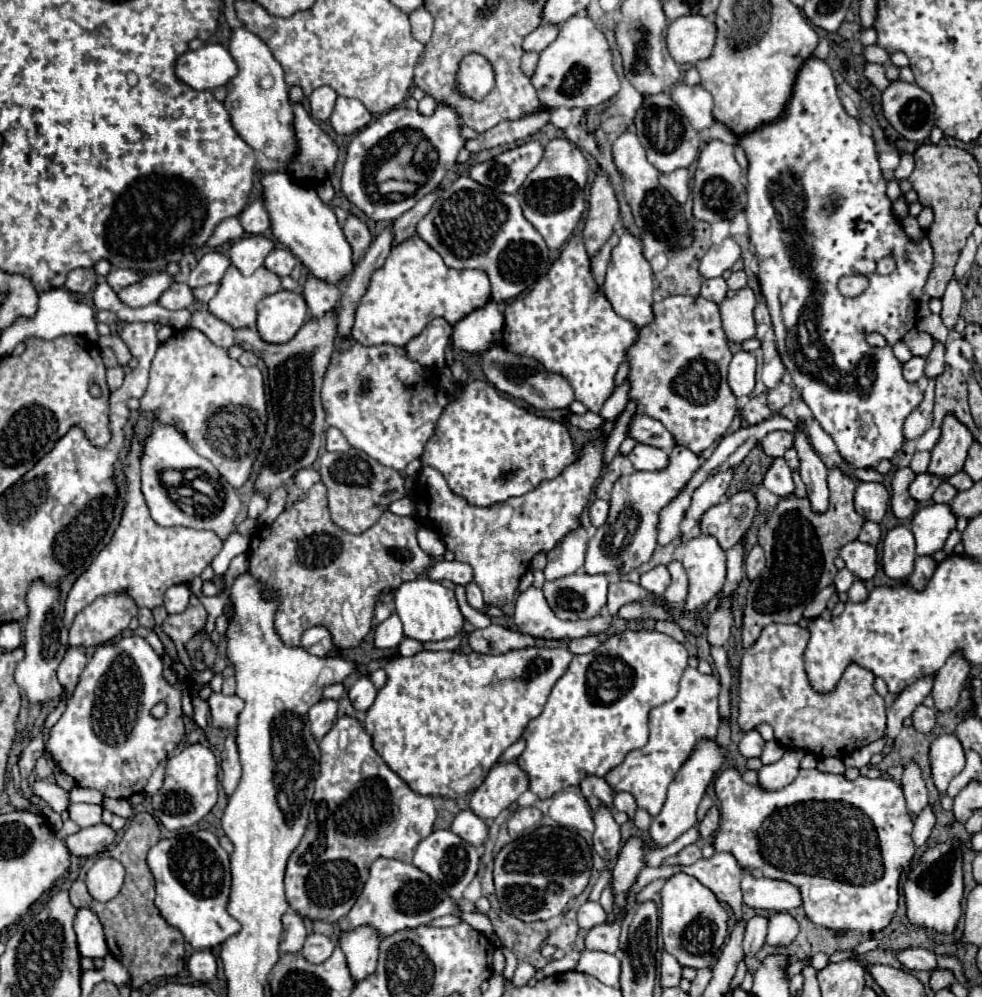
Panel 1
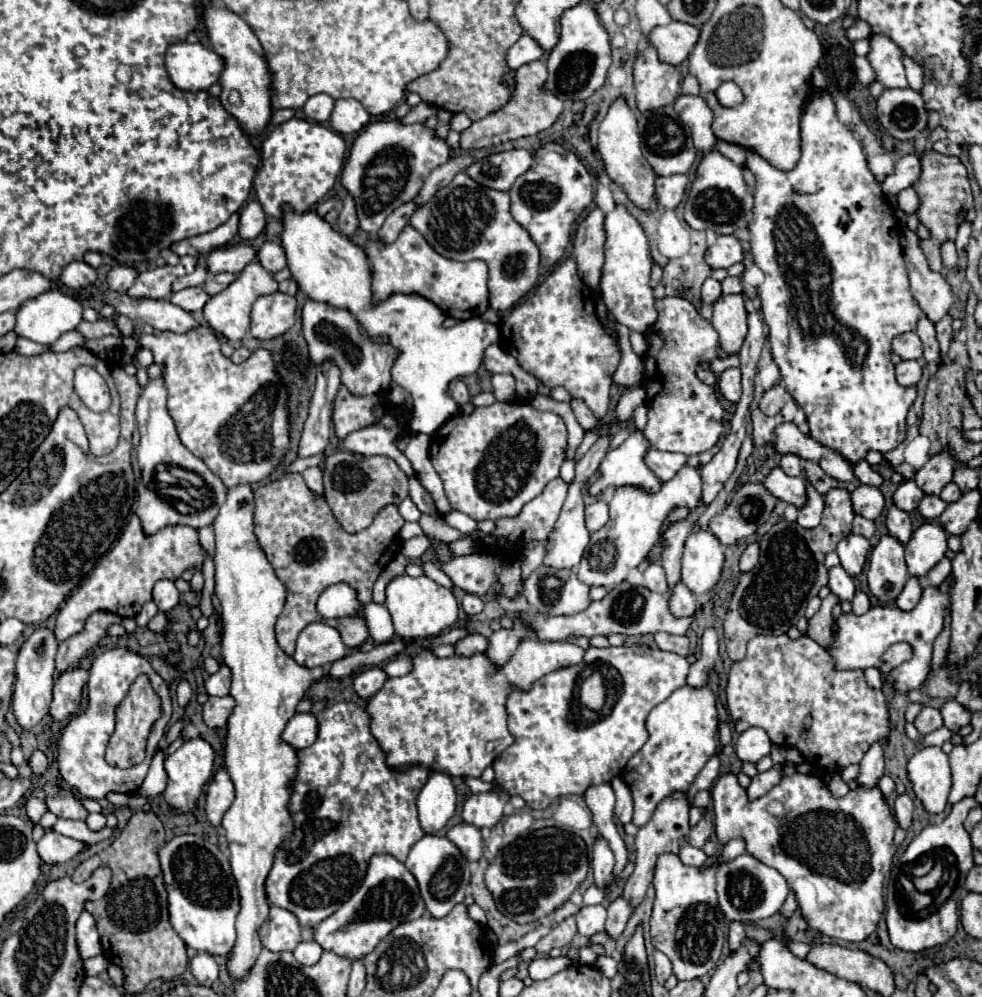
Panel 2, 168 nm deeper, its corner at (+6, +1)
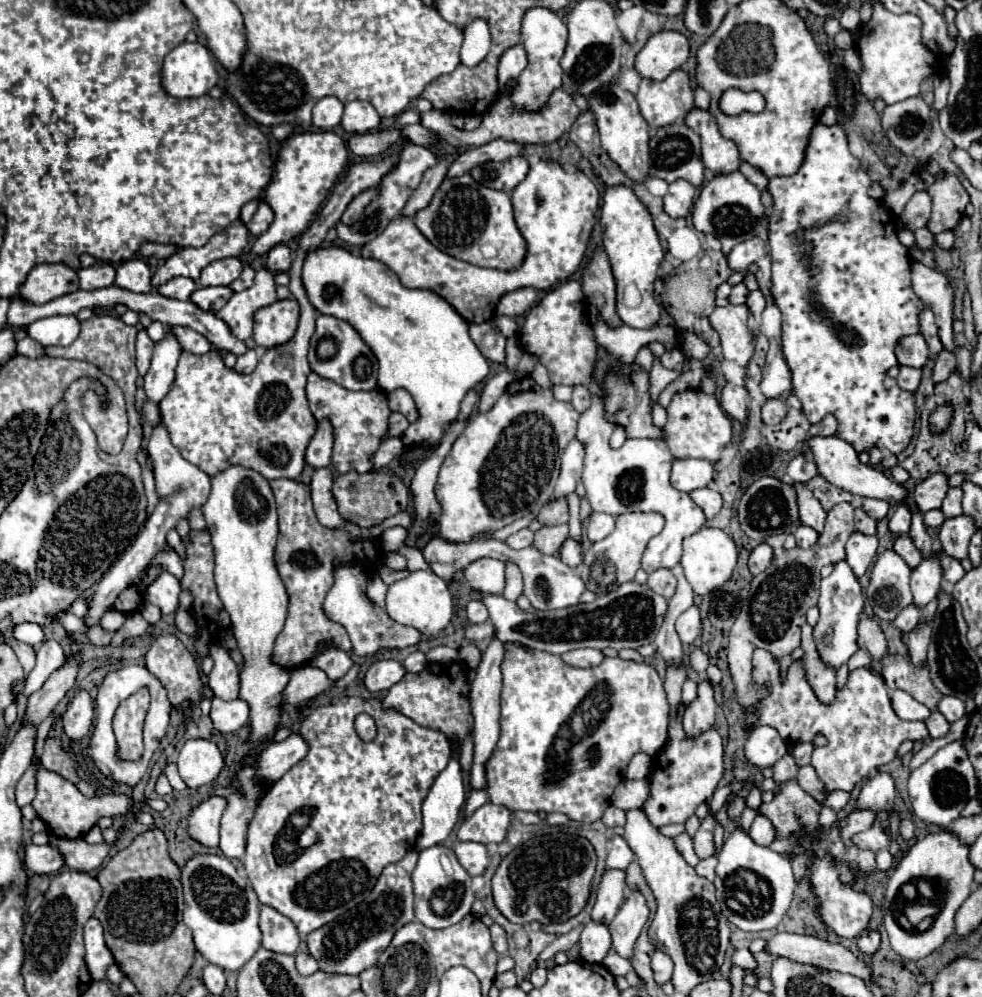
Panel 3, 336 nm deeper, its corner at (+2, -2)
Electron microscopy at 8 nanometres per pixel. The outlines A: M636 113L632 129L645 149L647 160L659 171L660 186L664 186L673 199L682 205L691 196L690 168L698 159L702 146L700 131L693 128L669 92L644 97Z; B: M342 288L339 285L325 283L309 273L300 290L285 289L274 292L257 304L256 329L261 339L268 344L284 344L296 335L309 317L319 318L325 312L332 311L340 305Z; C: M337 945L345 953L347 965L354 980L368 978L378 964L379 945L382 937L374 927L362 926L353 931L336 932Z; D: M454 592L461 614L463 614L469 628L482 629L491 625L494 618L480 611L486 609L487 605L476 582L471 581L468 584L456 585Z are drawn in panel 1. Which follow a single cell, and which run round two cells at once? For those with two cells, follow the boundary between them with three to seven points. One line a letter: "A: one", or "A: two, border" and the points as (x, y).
A: two, border (689, 168), (678, 167), (671, 171), (660, 173)
B: two, border (300, 289), (305, 303), (309, 316)
C: one
D: two, border (464, 585), (465, 600), (472, 607), (479, 610)

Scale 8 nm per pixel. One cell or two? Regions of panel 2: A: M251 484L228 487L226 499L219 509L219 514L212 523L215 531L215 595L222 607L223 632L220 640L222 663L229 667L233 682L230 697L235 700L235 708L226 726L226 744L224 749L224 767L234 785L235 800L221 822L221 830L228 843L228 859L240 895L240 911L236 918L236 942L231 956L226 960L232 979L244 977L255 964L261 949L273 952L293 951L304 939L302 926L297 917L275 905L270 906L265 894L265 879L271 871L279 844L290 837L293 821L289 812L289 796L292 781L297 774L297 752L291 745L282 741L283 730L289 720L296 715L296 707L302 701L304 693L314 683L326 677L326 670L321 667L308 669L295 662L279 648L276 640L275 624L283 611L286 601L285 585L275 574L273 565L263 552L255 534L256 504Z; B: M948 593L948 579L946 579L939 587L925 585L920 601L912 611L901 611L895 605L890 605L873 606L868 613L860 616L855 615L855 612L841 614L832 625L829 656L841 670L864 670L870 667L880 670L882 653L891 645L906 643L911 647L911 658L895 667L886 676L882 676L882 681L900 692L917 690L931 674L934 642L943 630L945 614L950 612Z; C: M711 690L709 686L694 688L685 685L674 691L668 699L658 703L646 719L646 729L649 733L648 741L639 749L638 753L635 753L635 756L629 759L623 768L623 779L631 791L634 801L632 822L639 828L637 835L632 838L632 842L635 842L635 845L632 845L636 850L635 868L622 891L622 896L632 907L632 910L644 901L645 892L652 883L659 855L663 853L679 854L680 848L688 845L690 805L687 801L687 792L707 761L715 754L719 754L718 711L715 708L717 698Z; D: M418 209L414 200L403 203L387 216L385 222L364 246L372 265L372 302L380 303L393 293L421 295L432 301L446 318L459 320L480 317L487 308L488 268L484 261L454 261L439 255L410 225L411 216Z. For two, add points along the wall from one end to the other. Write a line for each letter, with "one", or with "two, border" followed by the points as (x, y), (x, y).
A: two, border (270, 906), (266, 918), (257, 932), (258, 939), (263, 947)
B: one
C: two, border (686, 794), (676, 792), (667, 796), (654, 809), (650, 819), (639, 828)
D: two, border (409, 224), (390, 242), (384, 242), (377, 236), (373, 236)

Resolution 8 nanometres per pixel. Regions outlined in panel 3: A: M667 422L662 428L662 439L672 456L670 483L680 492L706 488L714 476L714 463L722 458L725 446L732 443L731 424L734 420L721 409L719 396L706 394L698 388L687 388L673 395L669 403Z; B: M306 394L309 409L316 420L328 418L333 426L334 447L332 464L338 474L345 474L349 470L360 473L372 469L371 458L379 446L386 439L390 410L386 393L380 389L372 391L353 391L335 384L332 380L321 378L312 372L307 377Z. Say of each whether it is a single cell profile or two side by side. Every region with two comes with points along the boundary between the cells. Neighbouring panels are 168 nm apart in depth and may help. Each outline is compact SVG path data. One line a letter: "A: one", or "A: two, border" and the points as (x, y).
A: two, border (674, 459), (696, 457), (713, 463)
B: one

